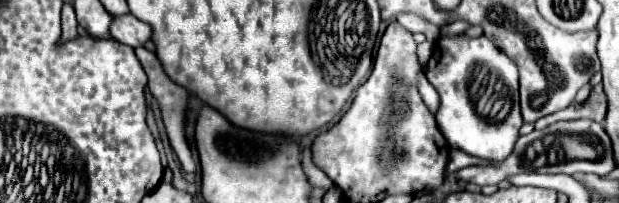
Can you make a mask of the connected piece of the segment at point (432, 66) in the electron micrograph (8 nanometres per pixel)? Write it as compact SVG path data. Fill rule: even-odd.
M463 35L441 37L435 43L425 75L439 93L437 125L451 147L489 161L503 161L511 155L523 117L519 109L517 67L503 51L483 35L477 39ZM477 69L487 69L489 75L481 81L475 77Z

